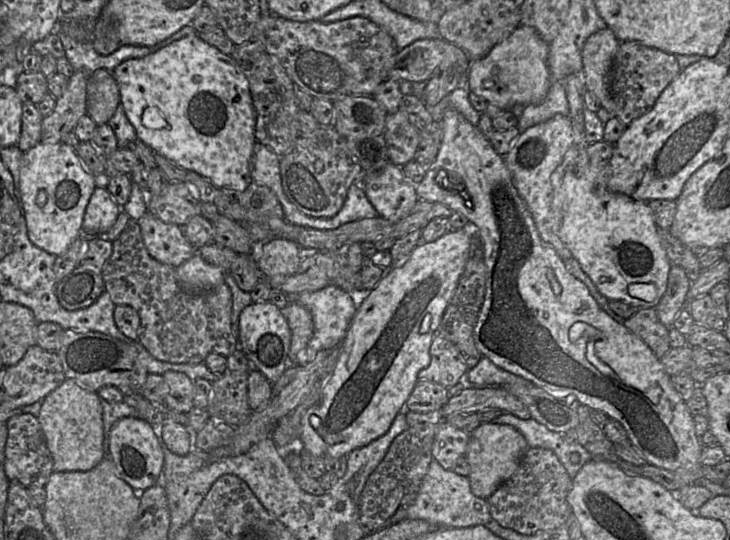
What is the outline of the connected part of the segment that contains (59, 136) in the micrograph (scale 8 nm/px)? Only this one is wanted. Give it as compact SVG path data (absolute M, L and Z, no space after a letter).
M77 70L68 78L65 90L56 99L53 111L42 118L42 141L62 141L87 113L87 83L90 75L86 70Z

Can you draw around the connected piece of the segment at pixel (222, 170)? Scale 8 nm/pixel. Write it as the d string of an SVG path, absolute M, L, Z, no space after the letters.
M190 35L176 40L161 48L160 50L142 58L125 60L116 66L111 72L119 87L120 104L123 106L128 120L135 128L138 140L145 143L155 153L164 156L166 159L176 164L180 168L186 171L194 171L197 174L205 177L218 189L226 187L237 191L243 191L250 185L252 182L250 175L251 162L254 145L256 143L256 112L253 107L249 82L231 55L222 53L214 46L209 45L200 39L198 35Z

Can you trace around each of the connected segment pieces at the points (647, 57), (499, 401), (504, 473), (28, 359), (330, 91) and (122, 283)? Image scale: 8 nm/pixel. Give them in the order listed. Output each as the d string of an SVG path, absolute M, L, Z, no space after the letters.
M635 41L620 42L611 71L610 89L616 105L615 116L628 126L634 119L647 113L659 95L680 73L675 55Z
M471 387L449 397L441 408L443 419L455 413L477 413L486 408L495 408L511 413L521 419L531 418L527 407L505 387Z
M493 422L481 423L470 434L465 454L469 465L468 478L471 492L478 498L488 499L516 472L528 448L526 439L514 427Z
M38 345L31 346L15 365L4 368L6 368L5 395L2 402L8 402L15 406L27 406L42 401L66 379L57 352L44 350Z
M276 15L260 16L254 40L274 58L288 77L313 98L335 102L345 96L372 95L388 78L399 51L393 38L363 16L323 23L297 22Z
M135 220L127 223L112 244L112 254L102 270L105 291L115 305L130 306L138 313L140 326L137 341L155 359L174 364L199 364L209 353L227 358L236 351L237 339L231 330L232 294L226 284L218 285L207 292L189 292L184 289L175 278L175 268L150 256L143 242L140 226Z

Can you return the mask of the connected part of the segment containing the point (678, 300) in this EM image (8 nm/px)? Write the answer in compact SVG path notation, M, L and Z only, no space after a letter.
M671 264L666 291L655 306L660 322L667 328L673 325L676 316L686 307L690 285L691 281L685 270Z

